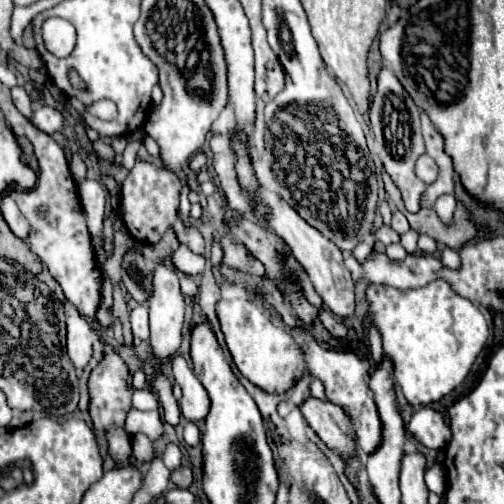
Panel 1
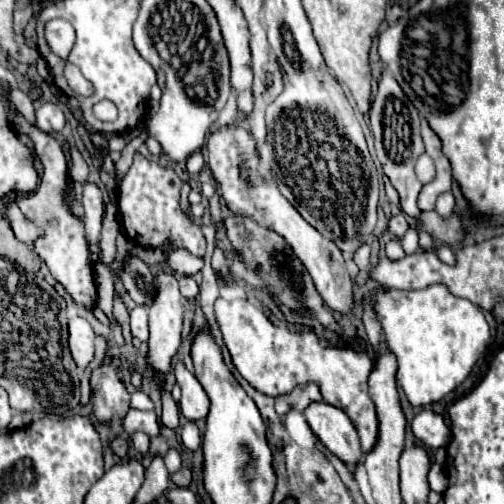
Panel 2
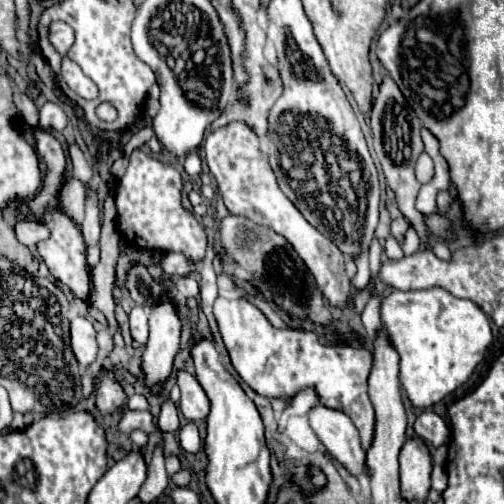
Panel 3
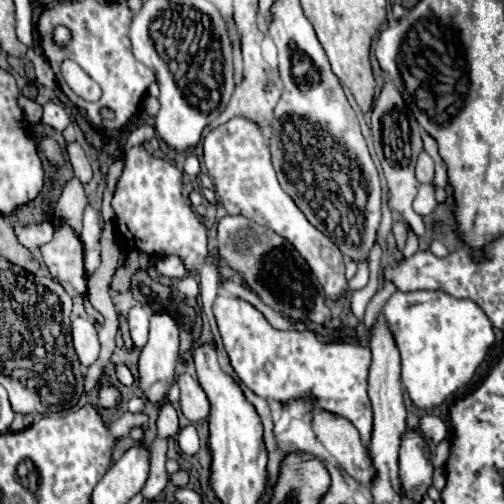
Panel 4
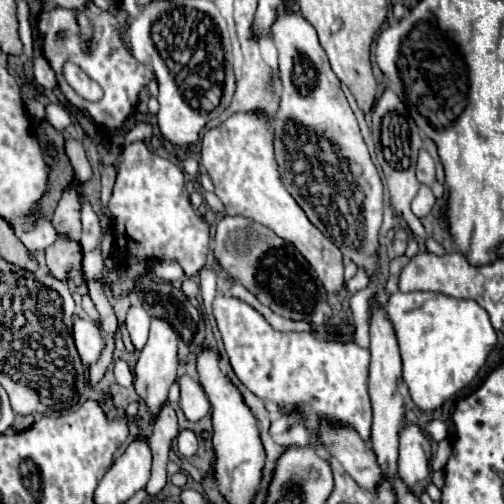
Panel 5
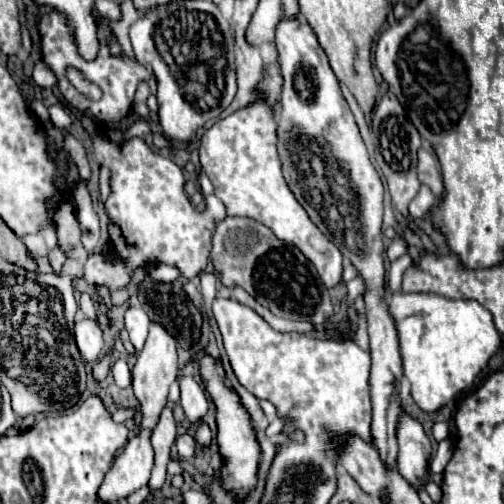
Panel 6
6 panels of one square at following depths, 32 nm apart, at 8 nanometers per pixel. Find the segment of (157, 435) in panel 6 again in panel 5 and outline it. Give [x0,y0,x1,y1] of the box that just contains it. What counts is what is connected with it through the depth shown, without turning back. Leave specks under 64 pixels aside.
[146,404,178,496]

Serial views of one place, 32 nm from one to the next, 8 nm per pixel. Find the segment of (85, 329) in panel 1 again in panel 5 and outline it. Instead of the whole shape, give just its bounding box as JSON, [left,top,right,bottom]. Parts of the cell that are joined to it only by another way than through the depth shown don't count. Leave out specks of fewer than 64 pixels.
[74,318,102,366]

